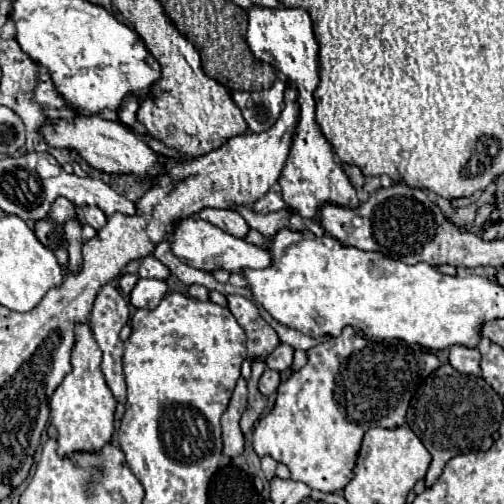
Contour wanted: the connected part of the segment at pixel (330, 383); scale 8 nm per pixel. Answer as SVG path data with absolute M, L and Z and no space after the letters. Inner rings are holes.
M345 326L343 332L337 336L337 338L331 338L319 346L313 346L311 350L307 350L307 364L293 372L289 376L289 380L281 382L279 390L277 390L277 400L275 400L275 408L259 420L259 424L255 426L255 434L253 434L253 450L257 452L259 458L263 456L271 456L275 462L279 464L285 464L291 472L291 480L299 480L299 482L305 482L307 486L311 486L313 490L321 490L321 492L339 492L345 488L345 484L353 478L353 464L355 464L355 458L357 458L357 452L359 452L359 446L361 446L361 440L363 440L363 434L371 428L371 426L383 426L383 428L397 428L397 426L403 426L405 424L405 412L407 412L407 406L409 406L409 400L411 400L411 388L415 386L415 382L421 378L421 376L427 376L431 374L433 370L439 368L439 360L435 354L421 354L421 356L415 356L417 352L401 342L401 340L389 340L389 342L373 342L373 340L367 340L363 338L361 334L357 334L351 326Z

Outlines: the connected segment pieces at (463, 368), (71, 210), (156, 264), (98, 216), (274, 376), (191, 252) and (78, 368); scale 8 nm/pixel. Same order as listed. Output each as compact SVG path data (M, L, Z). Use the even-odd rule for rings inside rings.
M451 346L449 352L449 364L455 366L455 370L463 374L479 374L481 354L477 348L465 348L465 346Z
M57 198L55 202L53 202L53 208L51 208L51 216L57 220L57 222L65 222L65 220L69 220L69 218L75 218L77 214L75 214L75 206L67 200L67 198Z
M145 256L139 266L139 278L161 278L169 276L169 268L163 266L155 256Z
M85 206L83 208L83 218L87 224L91 224L95 230L99 230L105 222L107 222L107 216L97 208L97 206Z
M265 370L263 376L261 376L261 380L259 380L259 392L265 394L265 396L269 396L269 394L273 394L277 390L279 382L281 382L281 378L279 378L277 370Z
M187 218L187 220L179 222L171 250L181 262L185 262L193 268L199 268L199 270L207 270L207 272L227 270L229 274L241 274L245 268L261 270L261 268L271 266L271 252L267 248L249 244L241 238L235 238L235 236L219 230L217 226L213 226L205 220L195 220L195 218Z
M87 322L75 324L75 346L71 354L73 370L65 376L65 380L57 386L51 396L51 422L59 430L59 454L71 454L77 450L95 452L101 450L103 444L111 440L113 434L113 414L115 414L115 398L103 378L101 372L101 350L89 330Z

